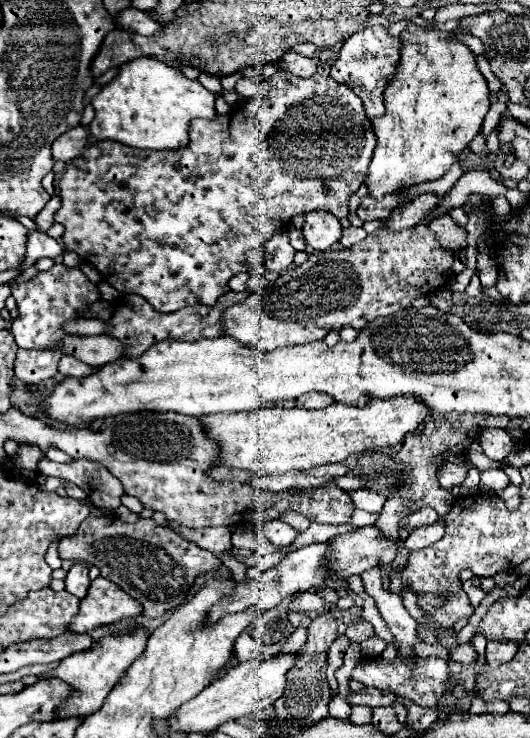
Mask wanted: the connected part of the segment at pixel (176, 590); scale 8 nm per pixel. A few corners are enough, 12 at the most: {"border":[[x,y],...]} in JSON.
{"border":[[90,514],[60,558],[98,566],[150,618],[180,606],[212,552],[140,518]]}

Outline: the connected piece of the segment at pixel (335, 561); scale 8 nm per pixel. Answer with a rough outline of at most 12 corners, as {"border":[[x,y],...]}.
{"border":[[376,524],[330,540],[334,578],[388,566],[400,542]]}

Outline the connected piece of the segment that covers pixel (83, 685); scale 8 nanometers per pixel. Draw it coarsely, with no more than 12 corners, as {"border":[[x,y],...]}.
{"border":[[146,628],[104,636],[40,678],[76,690],[62,718],[100,710],[144,654]]}

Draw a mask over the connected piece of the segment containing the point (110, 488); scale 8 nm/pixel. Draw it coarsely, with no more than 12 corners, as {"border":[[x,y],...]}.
{"border":[[42,458],[38,472],[74,482],[96,508],[116,510],[122,484],[84,458],[58,464]]}

